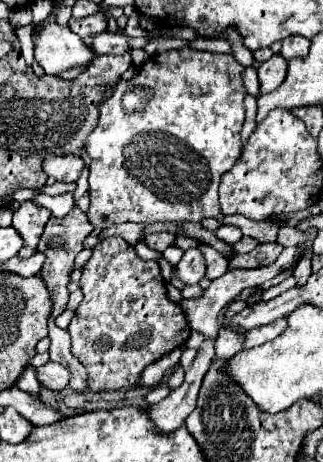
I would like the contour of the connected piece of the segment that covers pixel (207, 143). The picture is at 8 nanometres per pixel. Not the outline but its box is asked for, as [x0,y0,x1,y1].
[85,48,277,242]

